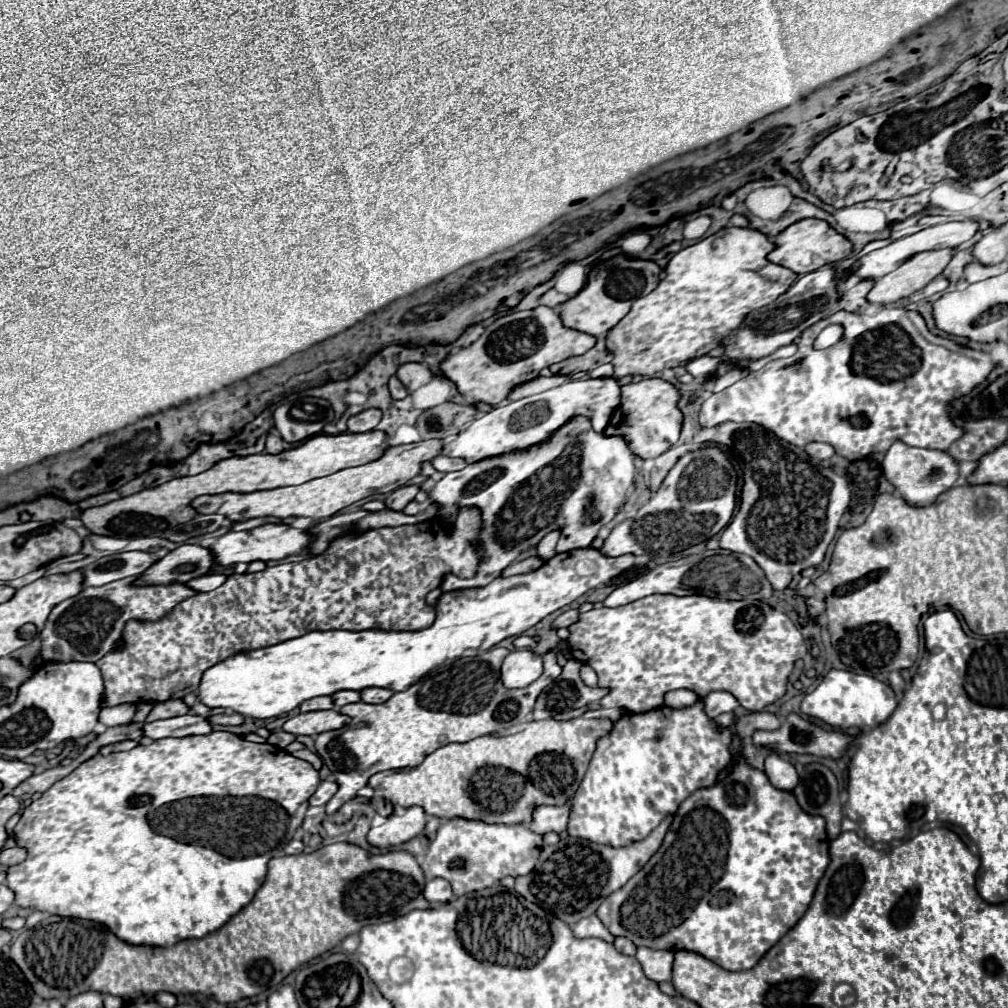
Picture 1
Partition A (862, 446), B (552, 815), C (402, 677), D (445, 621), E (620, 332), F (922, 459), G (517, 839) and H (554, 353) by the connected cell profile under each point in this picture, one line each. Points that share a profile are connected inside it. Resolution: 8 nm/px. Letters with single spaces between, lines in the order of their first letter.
A
B
C D
E
F
G
H

